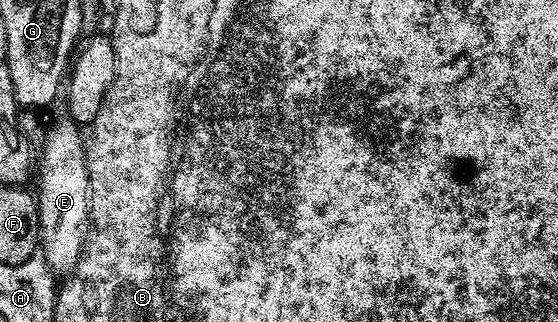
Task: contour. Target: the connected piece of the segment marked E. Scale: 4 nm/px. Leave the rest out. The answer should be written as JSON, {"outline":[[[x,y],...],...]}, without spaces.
{"outline":[[[62,117],[62,119],[55,120],[50,127],[48,124],[43,135],[44,139],[45,144],[42,145],[41,151],[39,147],[39,171],[41,167],[41,176],[37,179],[37,187],[35,186],[39,221],[41,222],[39,247],[46,262],[54,272],[65,271],[64,273],[69,273],[76,267],[77,261],[81,257],[87,232],[91,227],[89,221],[89,174],[85,164],[83,131],[72,119]]]}

